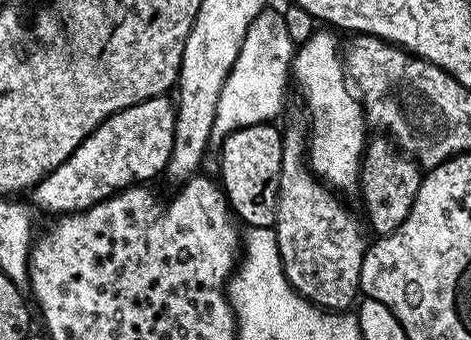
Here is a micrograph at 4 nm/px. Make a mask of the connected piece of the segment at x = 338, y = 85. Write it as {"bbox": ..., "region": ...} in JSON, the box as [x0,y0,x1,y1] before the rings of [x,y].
{"bbox":[290,28,366,192],"region":[[[320,28],[310,36],[310,40],[303,42],[295,51],[290,78],[294,83],[294,90],[296,86],[305,108],[308,109],[309,116],[312,117],[310,145],[306,161],[311,166],[313,174],[321,182],[327,184],[333,191],[345,192],[344,190],[355,191],[360,181],[360,160],[364,157],[366,145],[366,133],[364,134],[366,119],[361,99],[350,89],[350,82],[346,77],[346,58],[342,53],[342,42],[340,46],[340,42],[335,36],[337,37],[331,29]]]}

